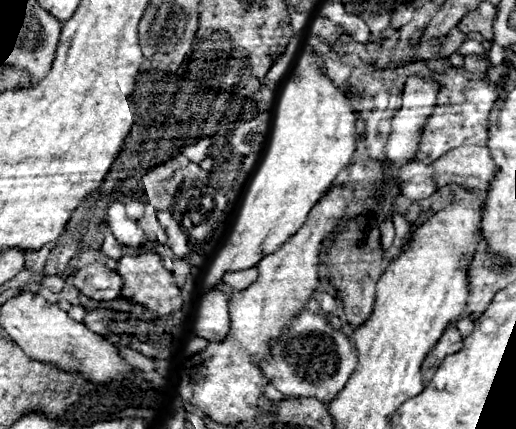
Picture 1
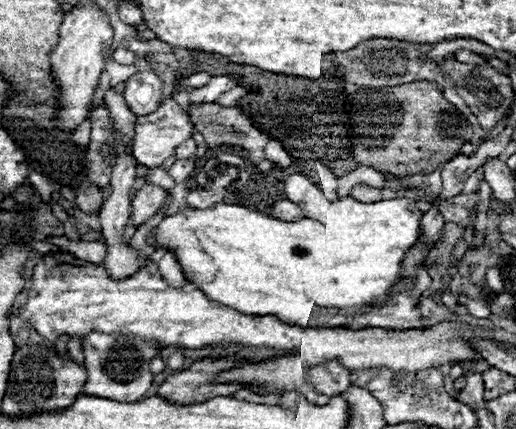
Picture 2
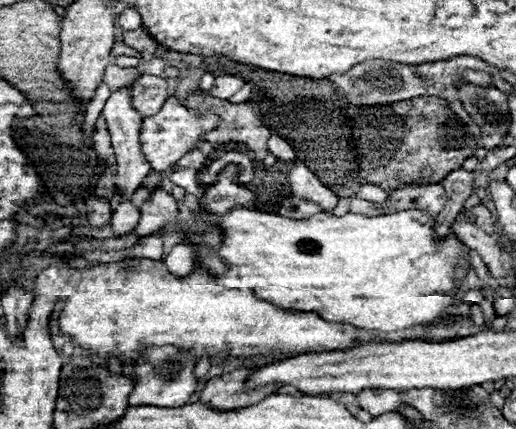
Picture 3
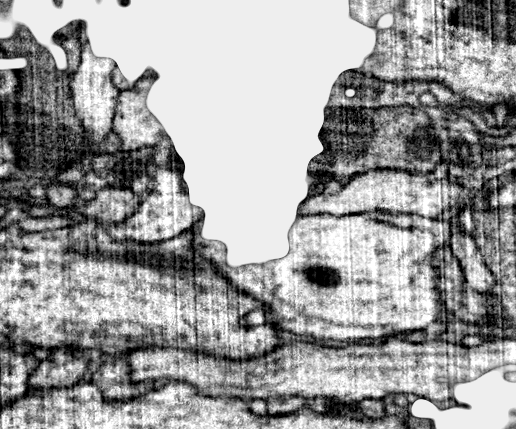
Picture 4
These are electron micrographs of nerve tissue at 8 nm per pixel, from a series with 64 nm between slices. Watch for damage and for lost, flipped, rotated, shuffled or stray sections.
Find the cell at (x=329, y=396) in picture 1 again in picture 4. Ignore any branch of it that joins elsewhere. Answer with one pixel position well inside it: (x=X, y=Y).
(x=62, y=370)

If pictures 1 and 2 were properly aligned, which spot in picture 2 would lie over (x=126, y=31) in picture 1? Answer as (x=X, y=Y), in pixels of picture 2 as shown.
(x=367, y=23)

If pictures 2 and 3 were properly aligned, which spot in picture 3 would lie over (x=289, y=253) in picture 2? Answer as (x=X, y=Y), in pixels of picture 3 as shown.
(x=297, y=250)

